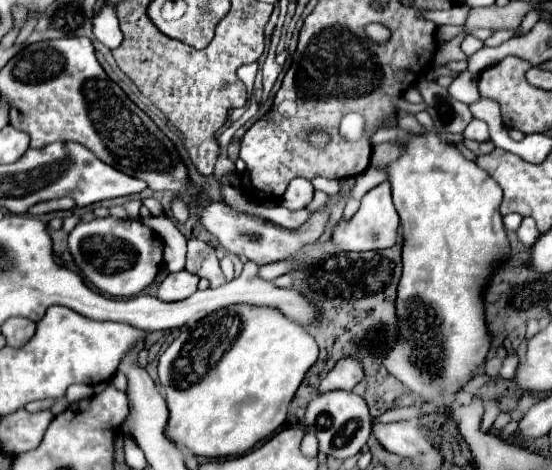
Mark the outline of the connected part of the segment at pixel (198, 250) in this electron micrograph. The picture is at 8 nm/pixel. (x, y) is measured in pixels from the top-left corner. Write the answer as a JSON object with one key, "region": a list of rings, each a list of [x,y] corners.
{"region":[[[188,239],[188,259],[186,259],[186,271],[208,279],[210,283],[226,283],[226,277],[222,275],[222,269],[216,259],[214,247],[200,239]]]}

